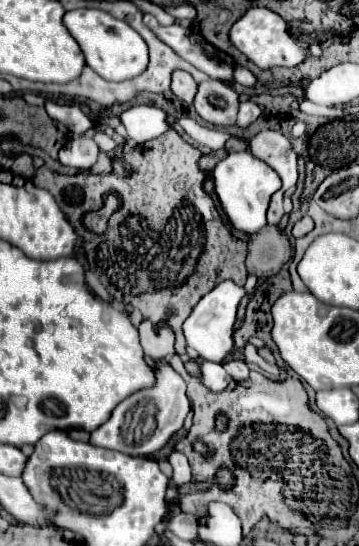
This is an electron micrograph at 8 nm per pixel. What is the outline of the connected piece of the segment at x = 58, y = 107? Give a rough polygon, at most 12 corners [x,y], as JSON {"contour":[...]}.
{"contour":[[47,100],[45,110],[71,132],[83,133],[92,120],[78,104]]}

